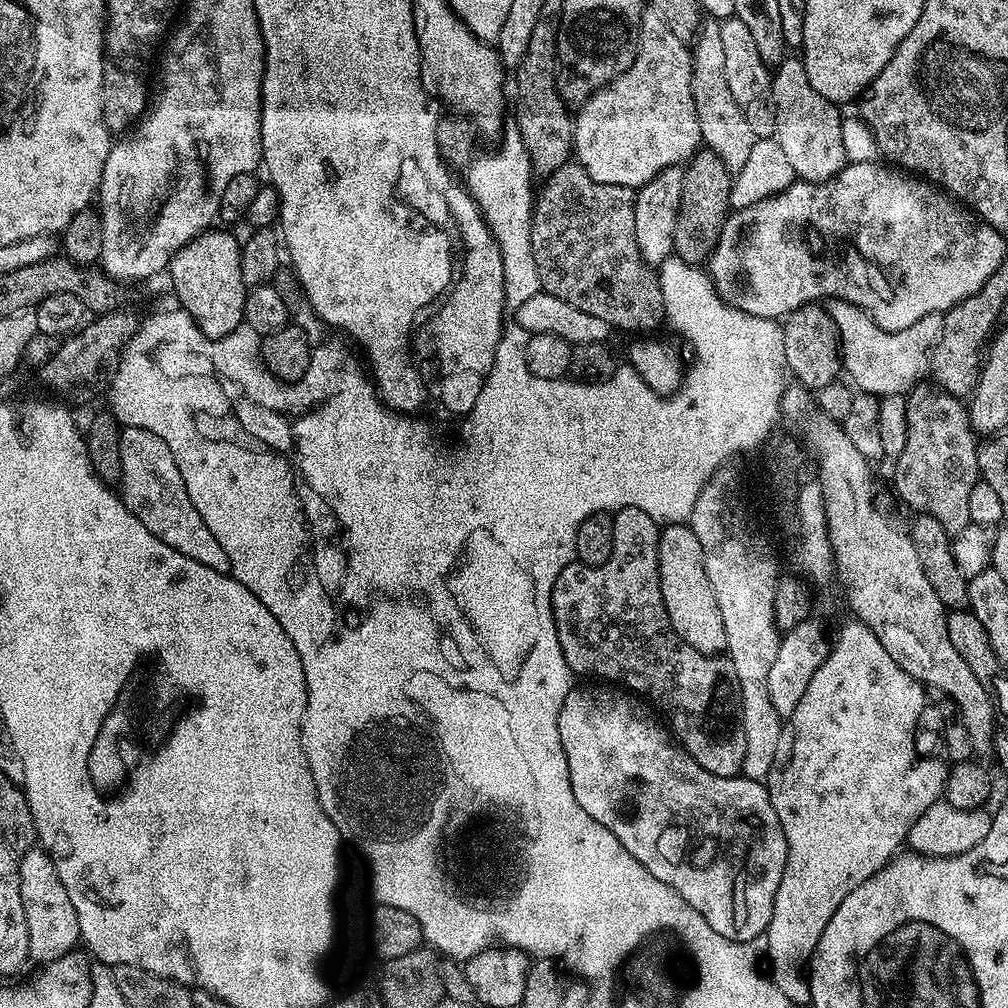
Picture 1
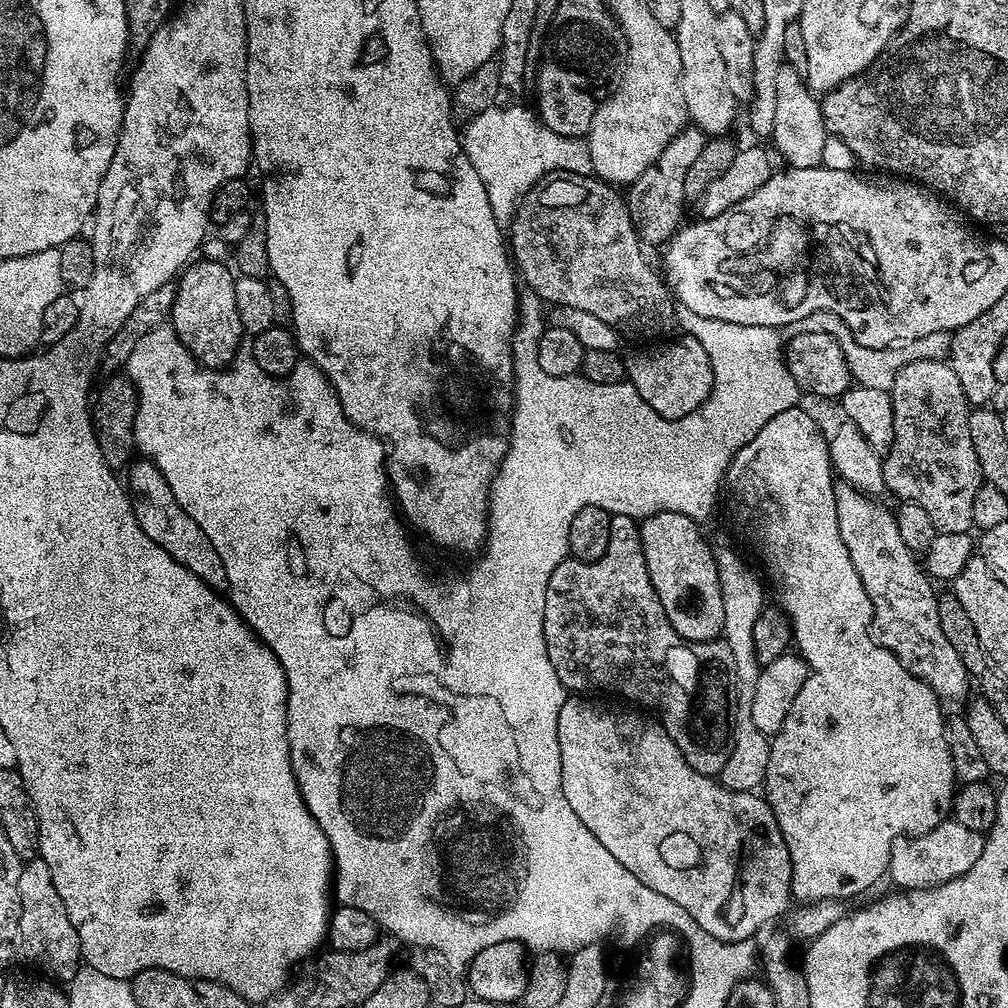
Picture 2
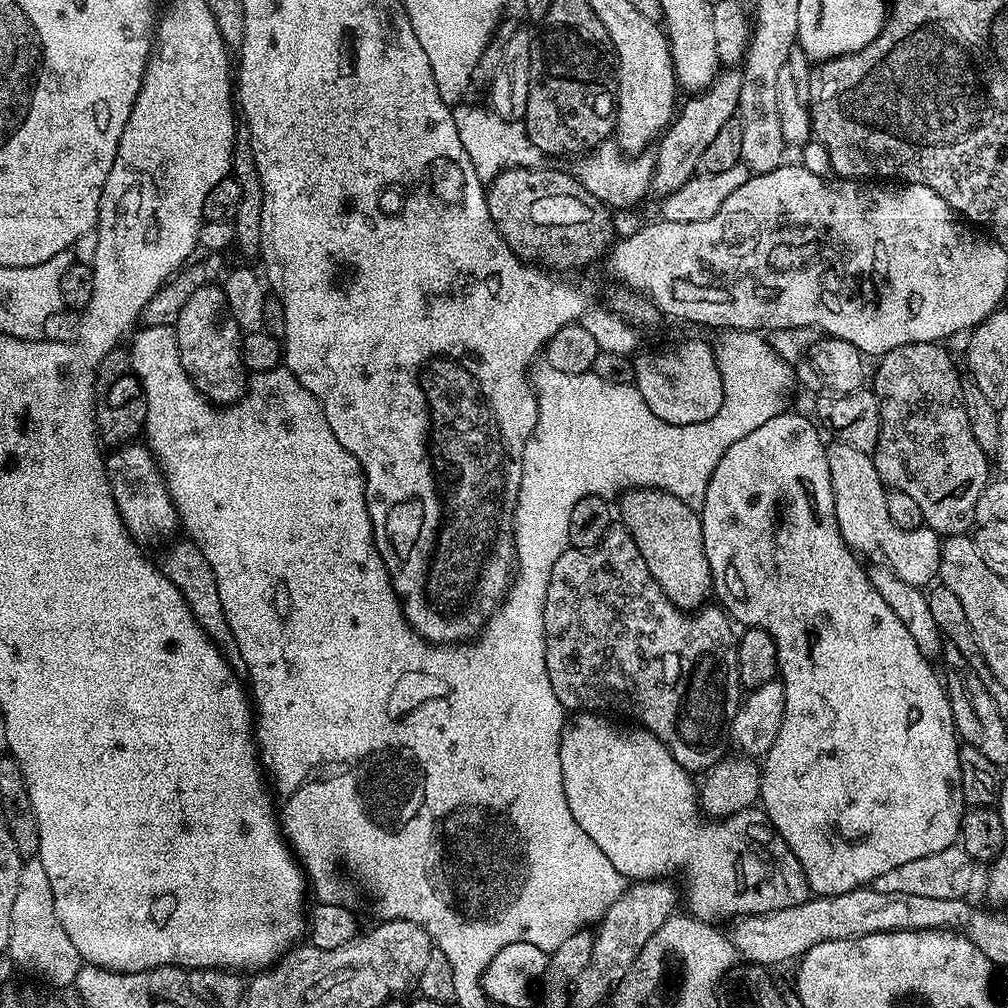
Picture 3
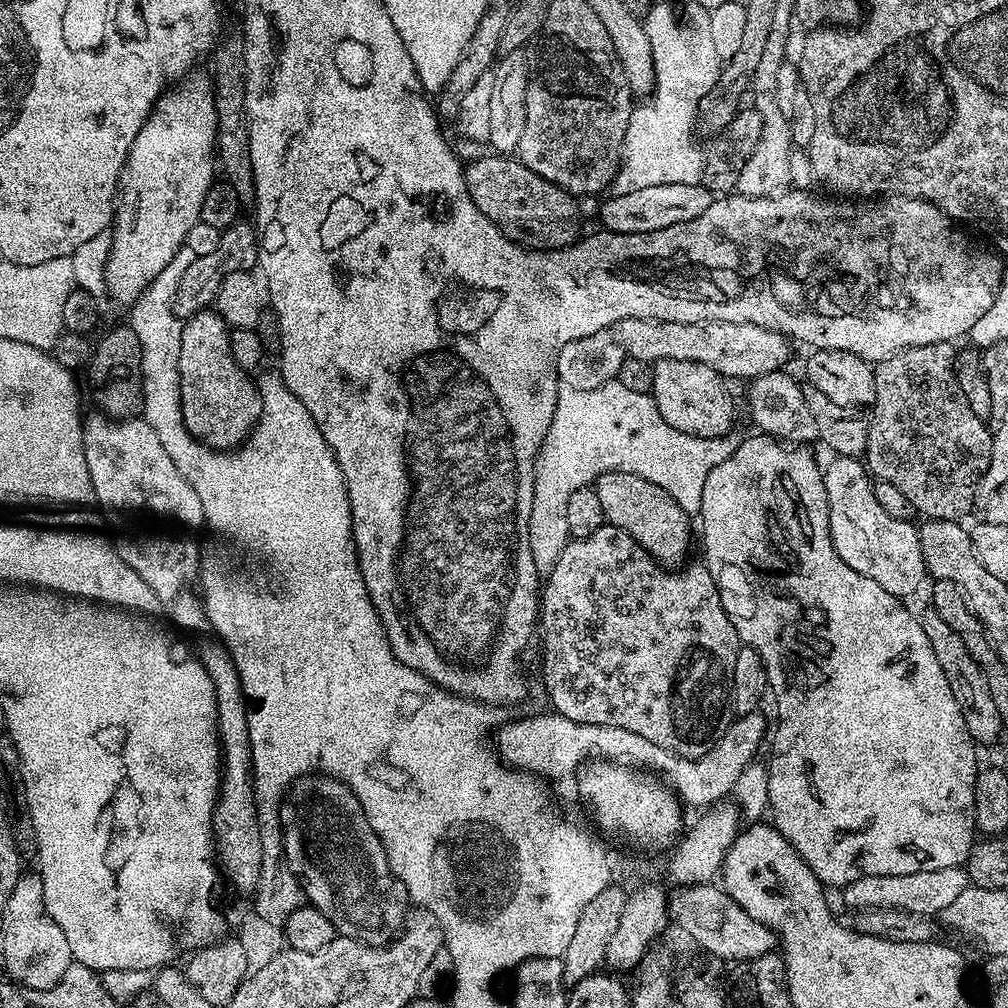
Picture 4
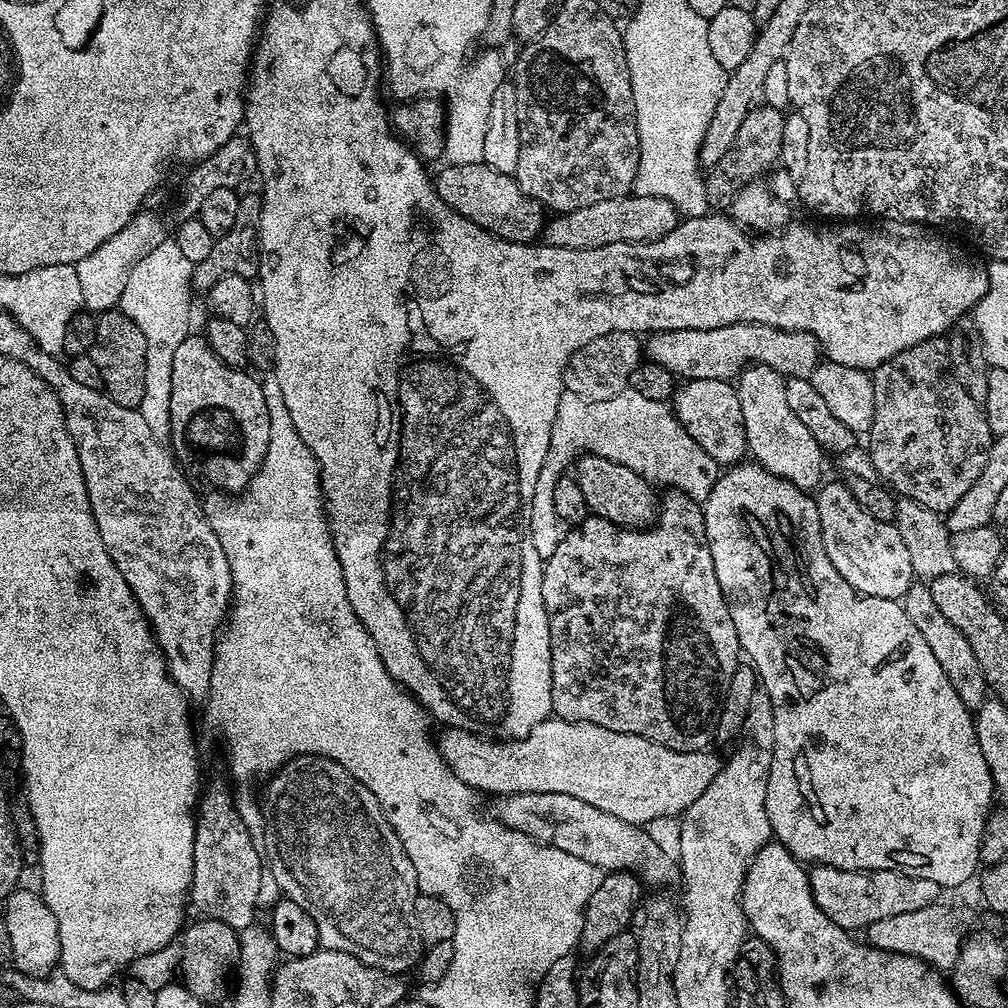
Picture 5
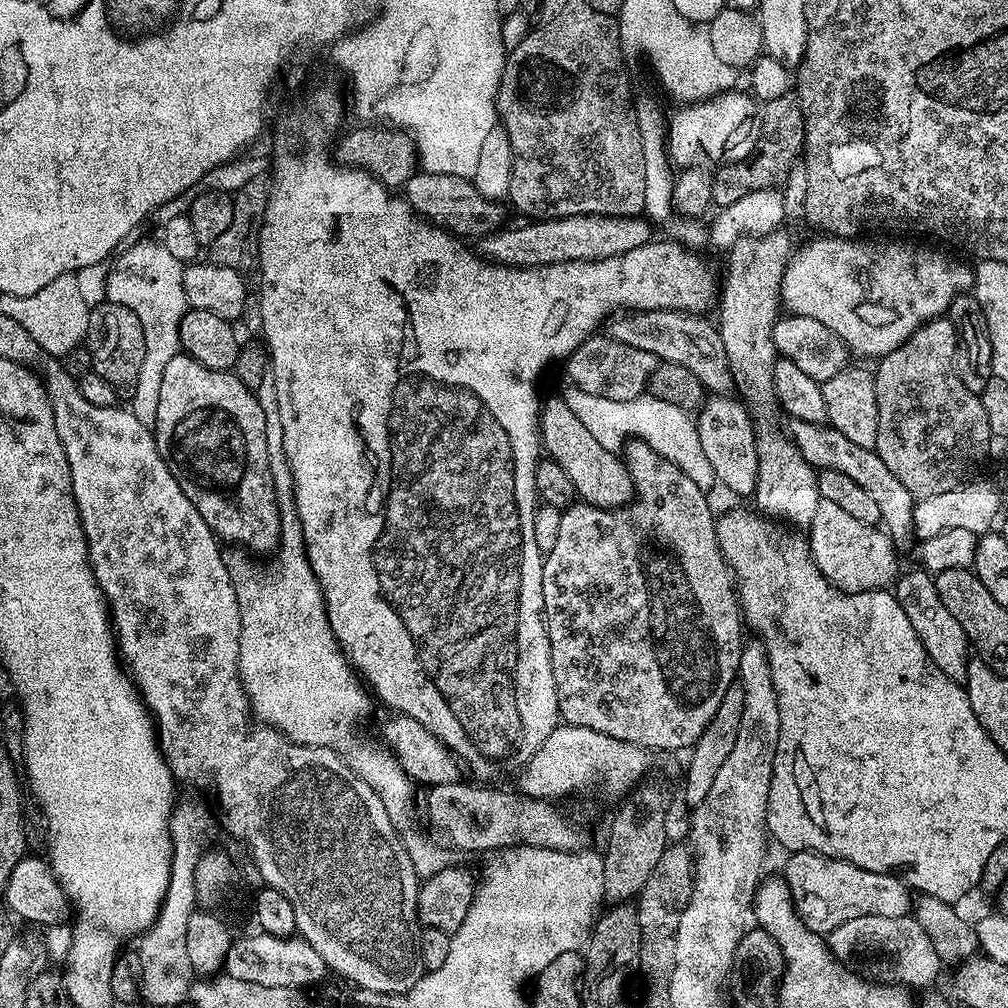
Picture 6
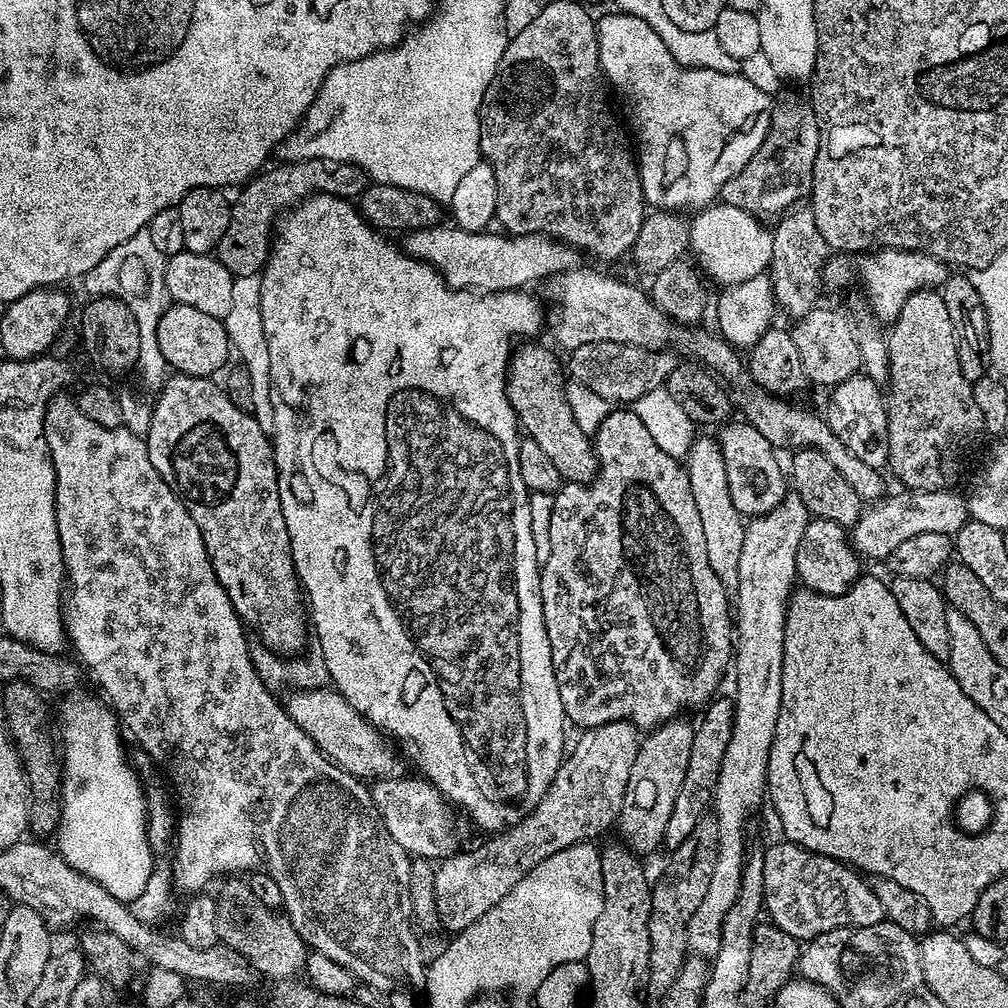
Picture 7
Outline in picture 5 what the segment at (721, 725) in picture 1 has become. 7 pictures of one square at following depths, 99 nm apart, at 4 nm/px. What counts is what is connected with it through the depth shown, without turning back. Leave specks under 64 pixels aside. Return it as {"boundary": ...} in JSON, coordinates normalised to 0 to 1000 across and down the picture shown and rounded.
{"boundary":[[[670,486],[660,487],[658,489],[657,499],[653,504],[653,511],[649,519],[642,524],[618,524],[609,518],[599,516],[595,512],[584,511],[582,516],[564,523],[563,527],[557,531],[554,538],[554,546],[550,546],[550,550],[546,550],[539,557],[540,568],[538,569],[538,597],[542,601],[542,609],[544,610],[544,620],[546,621],[546,657],[548,658],[548,704],[555,713],[572,714],[578,718],[588,718],[589,720],[597,720],[601,724],[609,724],[610,726],[620,726],[621,728],[629,728],[641,732],[645,736],[653,736],[657,740],[661,740],[665,744],[673,744],[674,746],[697,746],[703,741],[702,737],[707,737],[710,729],[710,717],[716,708],[716,700],[718,699],[718,689],[722,687],[724,681],[724,673],[728,673],[728,665],[736,658],[736,648],[734,646],[734,638],[732,637],[732,625],[728,625],[728,613],[722,604],[720,593],[716,589],[716,581],[712,577],[712,569],[708,569],[708,554],[704,554],[704,538],[700,534],[700,518],[698,517],[697,503],[691,497],[686,496],[679,488]]]}

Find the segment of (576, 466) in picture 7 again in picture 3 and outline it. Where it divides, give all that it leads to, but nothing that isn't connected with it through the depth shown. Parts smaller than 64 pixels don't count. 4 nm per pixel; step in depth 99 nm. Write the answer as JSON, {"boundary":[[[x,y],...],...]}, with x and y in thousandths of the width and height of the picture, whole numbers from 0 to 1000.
{"boundary":[[[625,484],[614,489],[614,496],[614,519],[618,520],[625,534],[629,534],[629,542],[633,542],[657,589],[661,589],[661,593],[665,593],[665,597],[669,597],[669,601],[679,607],[699,602],[707,586],[693,507],[656,484]]]}

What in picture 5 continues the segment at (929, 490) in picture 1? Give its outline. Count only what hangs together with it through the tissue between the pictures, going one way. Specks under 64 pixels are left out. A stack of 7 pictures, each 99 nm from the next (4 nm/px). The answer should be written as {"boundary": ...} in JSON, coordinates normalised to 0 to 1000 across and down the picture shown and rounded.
{"boundary":[[[928,333],[919,339],[911,339],[911,343],[903,343],[899,347],[895,347],[895,351],[887,351],[887,355],[875,359],[864,370],[864,374],[865,382],[867,383],[867,419],[859,430],[859,436],[861,436],[859,447],[861,453],[865,456],[869,472],[890,493],[898,496],[906,496],[934,510],[943,508],[946,502],[950,502],[950,494],[954,494],[954,490],[958,490],[958,486],[962,486],[962,482],[966,482],[970,470],[974,470],[974,466],[978,462],[980,451],[984,445],[986,434],[980,422],[980,415],[976,411],[975,404],[966,395],[962,395],[962,391],[958,391],[958,387],[954,387],[954,383],[944,371],[944,366],[940,359],[939,336],[937,333]]]}

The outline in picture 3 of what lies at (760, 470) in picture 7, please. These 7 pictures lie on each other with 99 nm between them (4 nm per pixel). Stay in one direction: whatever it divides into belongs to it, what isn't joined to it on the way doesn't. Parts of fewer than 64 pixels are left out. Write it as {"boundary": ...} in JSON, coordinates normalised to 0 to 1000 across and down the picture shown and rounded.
{"boundary":[[[679,337],[661,345],[636,351],[634,350],[628,358],[630,363],[628,380],[651,415],[656,415],[665,422],[690,422],[692,419],[702,418],[710,413],[716,403],[718,388],[716,387],[714,359],[710,356],[709,348],[704,341],[701,342],[694,337]]]}

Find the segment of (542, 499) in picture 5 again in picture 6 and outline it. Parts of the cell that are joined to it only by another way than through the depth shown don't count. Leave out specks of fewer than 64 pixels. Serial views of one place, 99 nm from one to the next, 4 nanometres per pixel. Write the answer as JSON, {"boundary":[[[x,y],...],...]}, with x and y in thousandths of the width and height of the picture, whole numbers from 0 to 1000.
{"boundary":[[[563,383],[558,389],[558,396],[569,407],[573,419],[589,431],[601,446],[611,448],[618,445],[624,435],[639,437],[646,444],[653,446],[665,458],[669,458],[688,478],[688,482],[702,486],[705,480],[711,479],[708,462],[704,462],[700,450],[696,446],[696,438],[692,438],[692,427],[684,410],[673,403],[665,403],[665,399],[657,399],[653,395],[638,391],[627,398],[605,398],[604,395],[593,395],[593,391],[581,391],[581,387],[570,383]]]}

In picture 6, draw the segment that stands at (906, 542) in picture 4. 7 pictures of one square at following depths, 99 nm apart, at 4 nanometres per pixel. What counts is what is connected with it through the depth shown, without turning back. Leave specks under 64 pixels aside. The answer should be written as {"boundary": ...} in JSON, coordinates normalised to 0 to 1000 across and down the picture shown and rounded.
{"boundary":[[[812,498],[812,507],[800,525],[800,535],[812,565],[815,565],[817,572],[834,588],[877,585],[891,570],[891,548],[884,532],[870,521],[851,518],[851,514],[839,510],[839,506],[834,506],[827,498]]]}

